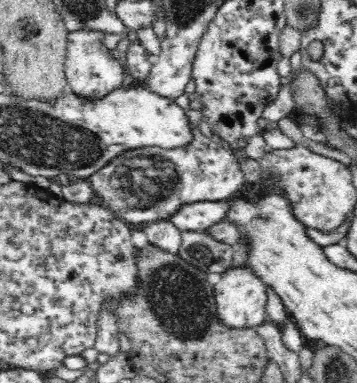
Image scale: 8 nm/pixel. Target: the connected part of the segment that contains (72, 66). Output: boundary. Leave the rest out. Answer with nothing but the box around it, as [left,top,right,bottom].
[65,28,124,97]

